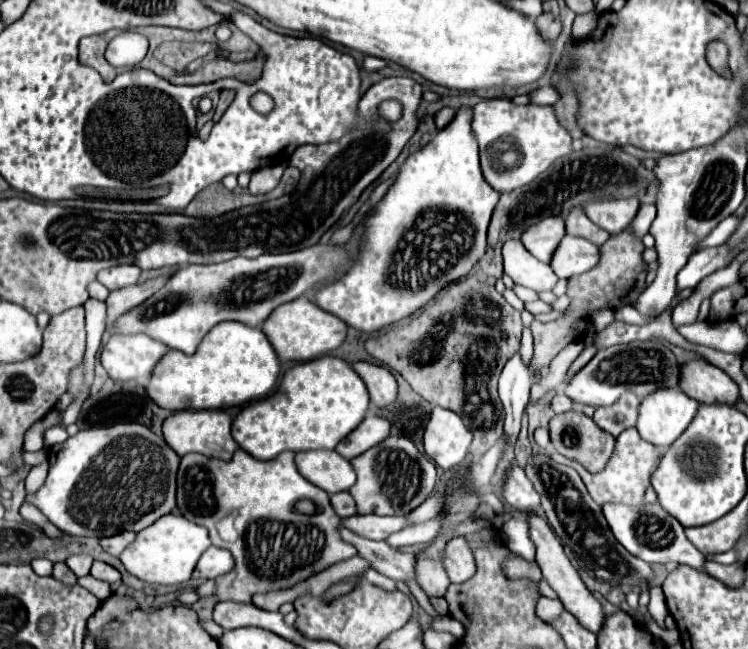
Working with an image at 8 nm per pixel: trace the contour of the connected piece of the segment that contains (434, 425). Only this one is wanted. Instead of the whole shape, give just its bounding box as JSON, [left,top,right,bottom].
[424,407,472,469]

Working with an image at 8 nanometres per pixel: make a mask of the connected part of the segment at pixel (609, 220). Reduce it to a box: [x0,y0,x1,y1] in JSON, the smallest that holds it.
[582,199,638,233]

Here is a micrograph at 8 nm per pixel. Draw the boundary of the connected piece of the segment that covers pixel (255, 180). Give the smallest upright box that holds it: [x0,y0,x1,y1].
[248,165,284,195]

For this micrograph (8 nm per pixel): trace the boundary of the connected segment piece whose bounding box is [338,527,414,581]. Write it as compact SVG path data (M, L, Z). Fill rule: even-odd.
M340 527L340 537L354 545L358 553L368 559L370 567L376 569L378 573L404 581L404 579L414 579L414 553L398 553L384 541L368 541L366 537L360 537L346 527Z

